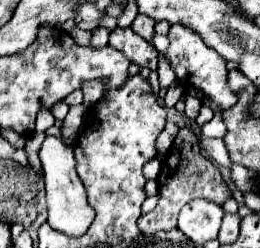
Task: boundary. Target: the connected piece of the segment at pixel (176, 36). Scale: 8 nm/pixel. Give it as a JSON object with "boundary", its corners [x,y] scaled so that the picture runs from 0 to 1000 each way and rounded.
{"boundary":[[[688,97],[658,105],[658,129],[650,129],[650,194],[635,210],[635,226],[650,234],[658,250],[658,274],[673,282],[681,298],[681,323],[696,323],[704,339],[727,339],[727,347],[750,347],[765,355],[812,411],[827,411],[850,444],[865,435],[888,435],[904,411],[912,411],[912,387],[881,363],[873,347],[873,274],[865,274],[865,242],[827,210],[812,202],[804,185],[788,185],[788,169],[765,153],[765,137],[750,137],[742,121],[719,121]]]}

